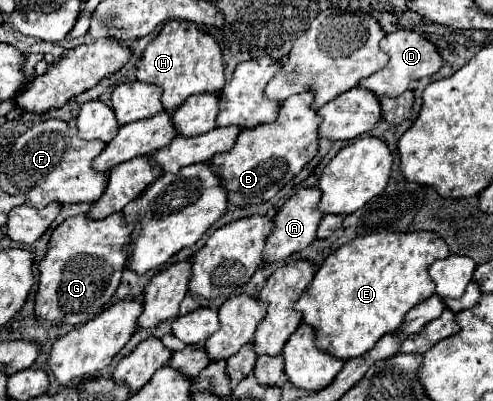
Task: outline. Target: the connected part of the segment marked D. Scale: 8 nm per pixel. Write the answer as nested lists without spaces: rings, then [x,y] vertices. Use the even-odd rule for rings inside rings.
[[[394,31],[394,33],[386,35],[380,41],[380,49],[388,53],[388,57],[390,57],[388,65],[384,65],[380,71],[376,71],[374,75],[370,75],[358,83],[358,87],[368,89],[378,97],[398,97],[406,89],[410,89],[410,83],[414,83],[422,77],[432,77],[442,65],[442,59],[440,59],[436,47],[424,35],[412,33],[412,31]]]

